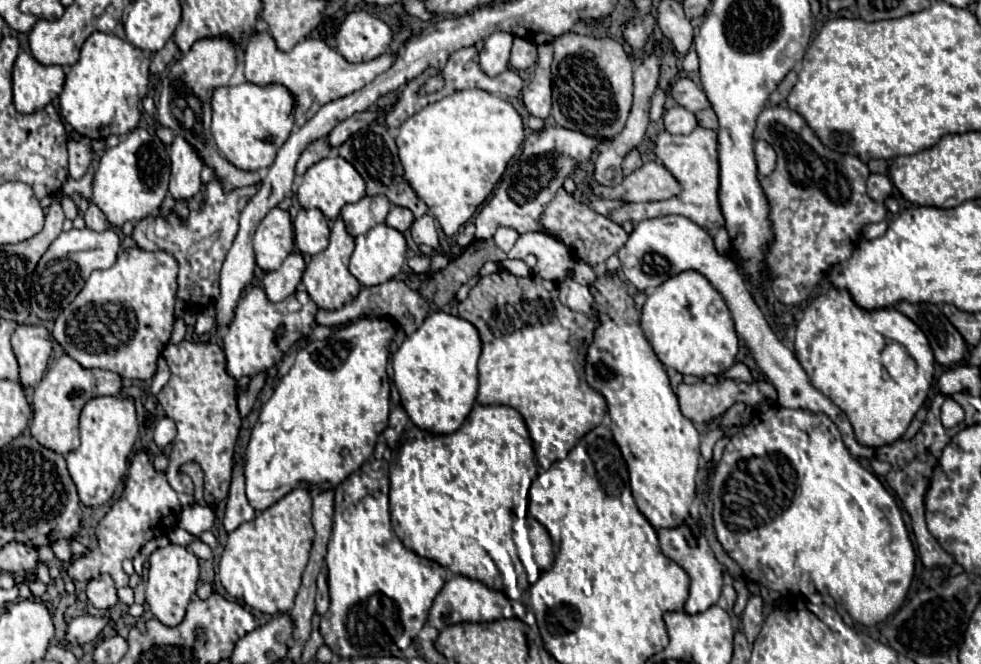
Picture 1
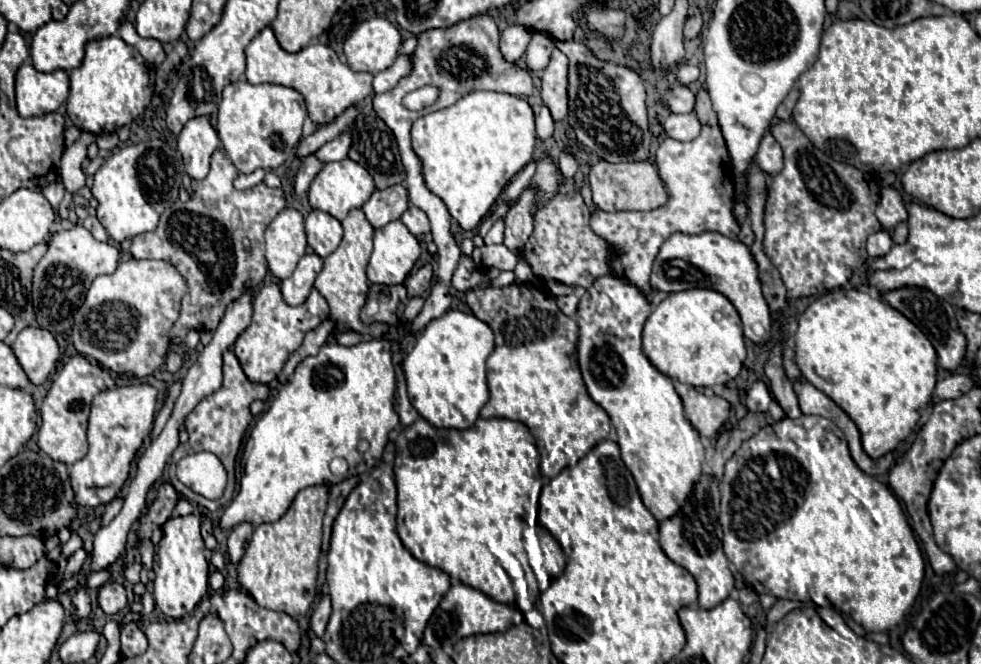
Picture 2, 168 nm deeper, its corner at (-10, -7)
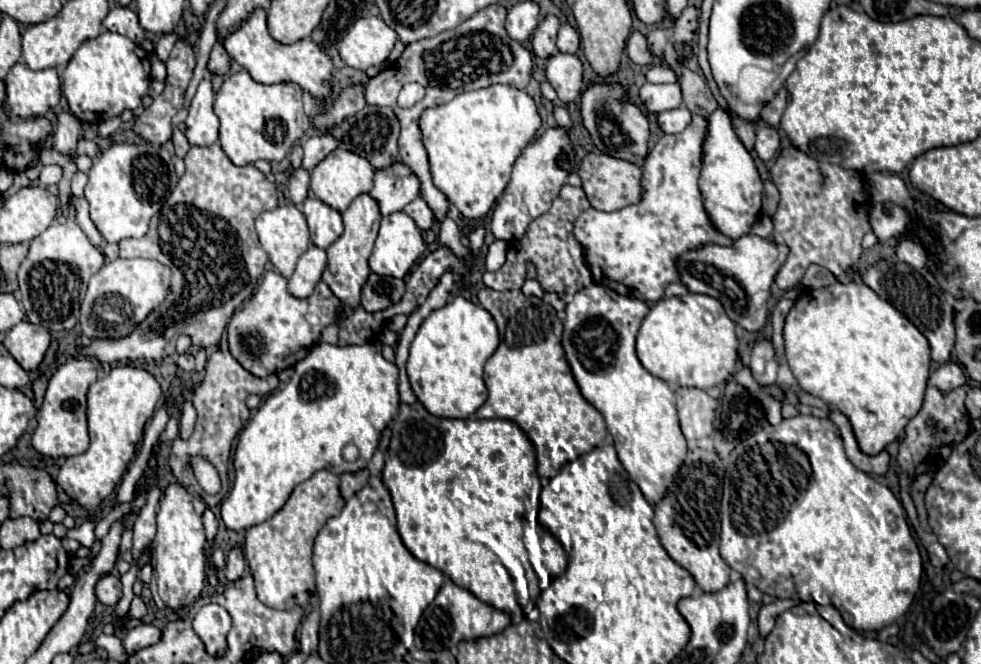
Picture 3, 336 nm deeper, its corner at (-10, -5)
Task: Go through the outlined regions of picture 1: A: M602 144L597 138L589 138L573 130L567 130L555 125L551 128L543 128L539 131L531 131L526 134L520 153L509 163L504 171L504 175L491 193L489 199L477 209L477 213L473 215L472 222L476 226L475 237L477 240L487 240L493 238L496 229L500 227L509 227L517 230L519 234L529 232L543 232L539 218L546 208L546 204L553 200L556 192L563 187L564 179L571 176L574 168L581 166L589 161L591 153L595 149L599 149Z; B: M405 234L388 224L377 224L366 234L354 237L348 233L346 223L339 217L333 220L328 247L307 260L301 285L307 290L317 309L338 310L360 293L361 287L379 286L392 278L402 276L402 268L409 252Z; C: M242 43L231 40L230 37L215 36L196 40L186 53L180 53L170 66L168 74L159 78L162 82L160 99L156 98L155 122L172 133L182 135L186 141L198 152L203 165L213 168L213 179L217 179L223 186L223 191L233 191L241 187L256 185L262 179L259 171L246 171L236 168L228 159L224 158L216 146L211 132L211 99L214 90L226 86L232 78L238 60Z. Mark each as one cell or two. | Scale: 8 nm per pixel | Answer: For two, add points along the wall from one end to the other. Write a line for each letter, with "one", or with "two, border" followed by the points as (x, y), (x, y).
A: one
B: two, border (355, 239), (354, 248), (348, 260), (348, 271), (361, 286)
C: one

